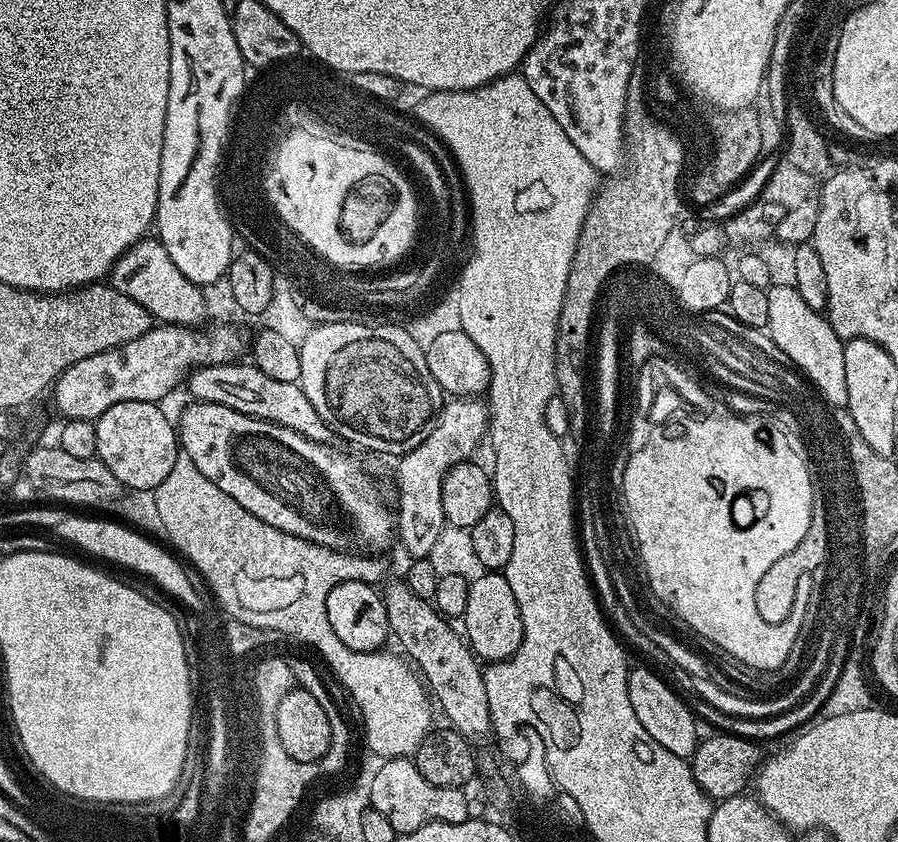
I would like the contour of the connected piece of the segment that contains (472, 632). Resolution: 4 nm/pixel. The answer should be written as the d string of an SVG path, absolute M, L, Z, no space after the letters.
M488 570L480 575L484 576L470 583L470 598L466 598L466 610L462 617L463 635L468 647L481 661L511 660L524 641L522 614L518 610L514 590L510 590L510 582L506 582L503 571Z

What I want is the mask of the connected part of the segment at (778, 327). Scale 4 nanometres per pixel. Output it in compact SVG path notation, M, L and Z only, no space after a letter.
M775 283L767 289L769 319L767 333L790 359L790 364L813 384L823 400L832 406L847 407L845 343L830 326L827 317L803 301L795 285Z

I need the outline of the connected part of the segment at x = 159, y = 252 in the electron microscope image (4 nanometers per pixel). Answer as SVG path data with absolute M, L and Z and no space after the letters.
M145 238L126 249L112 267L110 283L113 288L126 294L126 298L134 298L134 302L144 307L152 315L153 321L160 324L195 328L203 325L203 320L208 316L205 289L190 282L190 278L186 278L186 274L174 266L170 254L166 254L166 246L162 246L159 239Z

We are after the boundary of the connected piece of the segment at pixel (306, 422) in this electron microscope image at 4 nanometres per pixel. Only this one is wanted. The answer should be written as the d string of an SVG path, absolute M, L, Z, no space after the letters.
M233 362L231 364L211 364L205 368L193 368L187 381L186 389L191 399L205 404L230 406L242 414L254 417L255 420L268 420L283 428L302 434L315 444L328 444L333 439L333 432L322 422L318 410L310 406L310 398L300 389L299 384L277 382L267 374L262 374L251 362Z

